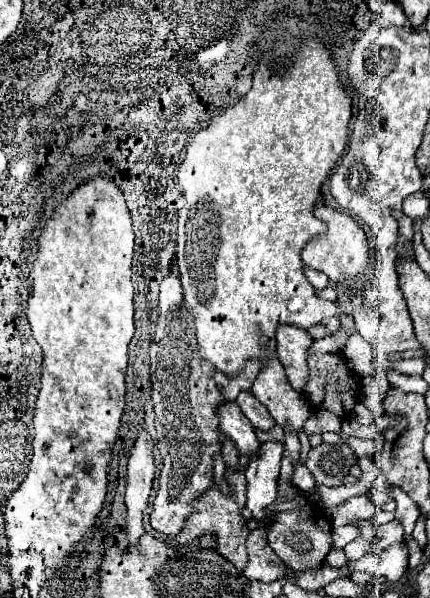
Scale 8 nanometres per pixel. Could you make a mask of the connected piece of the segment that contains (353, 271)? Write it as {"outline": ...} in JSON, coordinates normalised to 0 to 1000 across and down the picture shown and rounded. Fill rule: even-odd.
{"outline":[[[733,343],[733,363],[742,363],[747,370],[756,370],[760,386],[733,400],[723,400],[709,416],[700,420],[700,433],[709,443],[756,457],[770,470],[779,473],[821,473],[830,470],[840,460],[853,460],[853,446],[858,446],[858,410],[849,400],[844,383],[830,376],[830,370],[788,353],[774,349],[765,343]]]}

